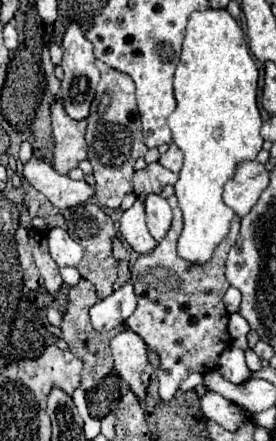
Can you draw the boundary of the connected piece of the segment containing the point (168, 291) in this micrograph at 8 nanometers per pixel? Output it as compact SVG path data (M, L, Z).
M174 196L168 198L174 218L168 234L156 244L150 254L138 256L130 268L130 282L138 296L136 312L126 320L126 326L134 330L160 358L158 382L160 400L166 404L174 398L180 382L192 372L210 372L216 368L220 354L230 346L228 336L228 312L224 308L224 294L228 290L228 280L224 276L224 264L228 250L238 238L240 218L236 216L230 226L230 234L216 248L214 258L204 266L194 266L176 254L176 242L182 232L182 212Z

